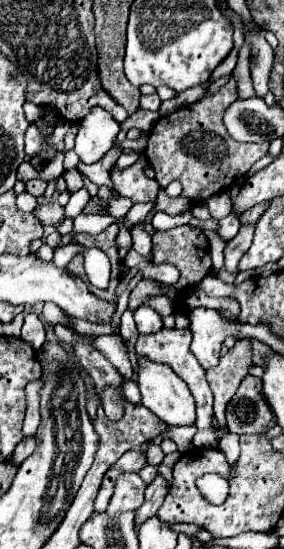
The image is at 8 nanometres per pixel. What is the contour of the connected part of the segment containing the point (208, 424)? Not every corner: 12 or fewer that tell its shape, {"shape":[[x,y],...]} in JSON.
{"shape":[[189,329],[139,335],[137,355],[167,363],[197,405],[197,447],[217,447],[213,393]]}

